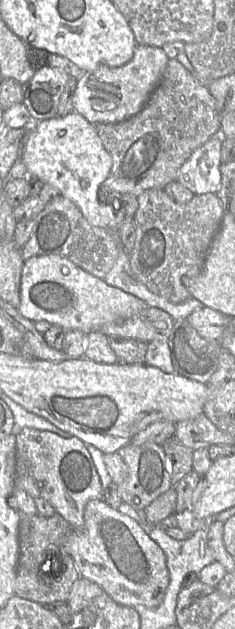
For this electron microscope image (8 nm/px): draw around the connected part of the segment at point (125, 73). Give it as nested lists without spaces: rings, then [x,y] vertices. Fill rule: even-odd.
[[[138,44],[133,58],[120,67],[99,65],[85,72],[78,80],[73,95],[74,111],[92,124],[118,123],[142,110],[159,84],[169,57],[161,47]]]

